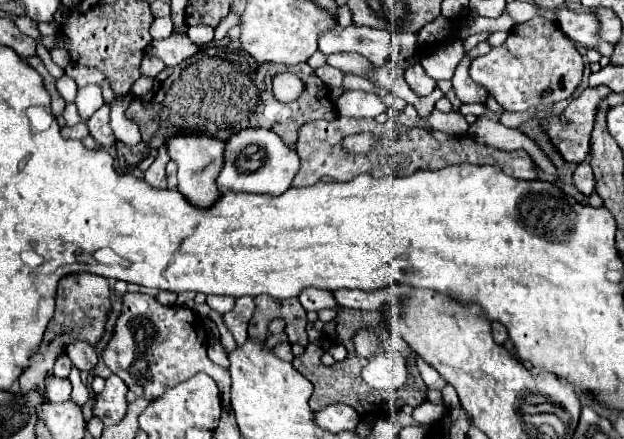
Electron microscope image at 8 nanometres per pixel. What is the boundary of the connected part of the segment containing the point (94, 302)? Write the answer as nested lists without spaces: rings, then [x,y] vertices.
[[[68,274],[58,282],[56,290],[56,310],[54,316],[46,328],[42,348],[34,354],[34,362],[30,362],[30,368],[18,378],[22,392],[38,392],[44,394],[44,378],[52,370],[56,356],[62,354],[62,350],[74,342],[74,340],[86,340],[92,346],[100,340],[104,334],[104,322],[110,312],[110,290],[108,280],[98,274]]]

